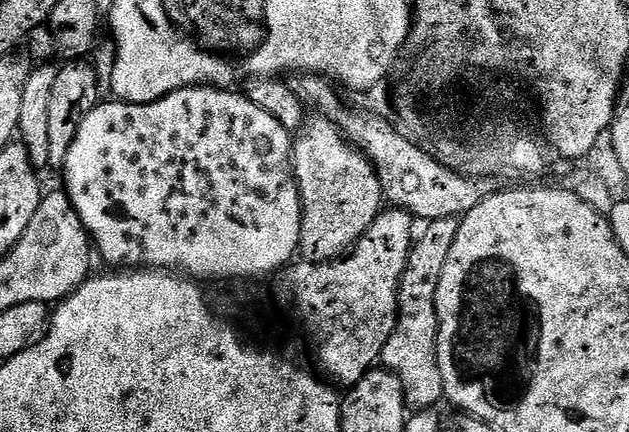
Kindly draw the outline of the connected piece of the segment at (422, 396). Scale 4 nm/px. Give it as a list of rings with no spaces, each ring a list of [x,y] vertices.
[[[453,217],[436,219],[423,229],[426,230],[423,233],[421,230],[410,246],[408,263],[398,288],[398,322],[388,343],[384,343],[380,358],[381,368],[400,379],[406,408],[415,413],[438,409],[444,401],[444,383],[440,379],[438,362],[436,287],[440,287],[440,274],[444,271],[444,262],[448,260],[448,251],[452,251],[452,243],[456,243],[458,221]]]

